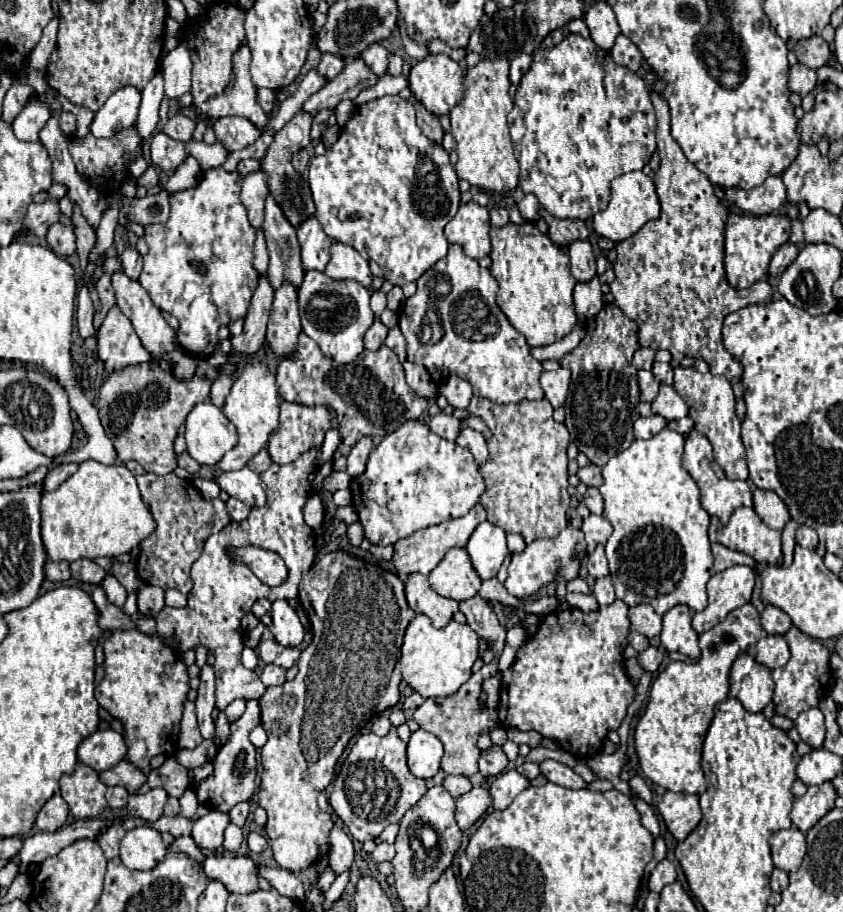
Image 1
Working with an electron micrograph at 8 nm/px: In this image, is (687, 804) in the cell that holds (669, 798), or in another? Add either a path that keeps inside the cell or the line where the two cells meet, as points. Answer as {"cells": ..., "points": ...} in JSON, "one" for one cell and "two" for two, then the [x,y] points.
{"cells":"one","points":[[679,801]]}

